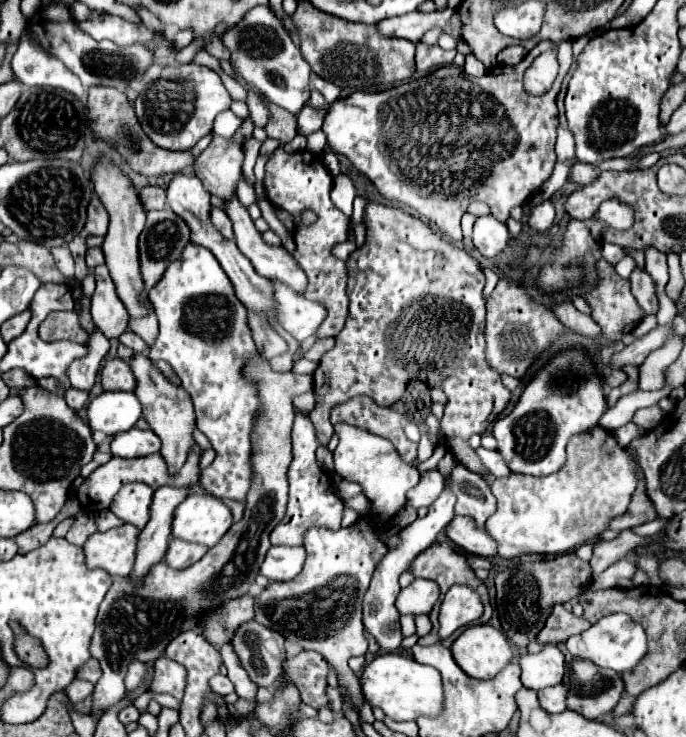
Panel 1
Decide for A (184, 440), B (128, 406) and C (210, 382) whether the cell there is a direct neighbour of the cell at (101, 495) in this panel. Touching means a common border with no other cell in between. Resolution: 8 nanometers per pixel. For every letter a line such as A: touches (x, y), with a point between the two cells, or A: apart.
A: touches (181, 466)
B: apart
C: touches (202, 485)

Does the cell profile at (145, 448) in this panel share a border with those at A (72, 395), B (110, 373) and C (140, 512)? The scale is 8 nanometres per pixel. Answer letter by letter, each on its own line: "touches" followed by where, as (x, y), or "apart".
A: apart
B: apart
C: apart

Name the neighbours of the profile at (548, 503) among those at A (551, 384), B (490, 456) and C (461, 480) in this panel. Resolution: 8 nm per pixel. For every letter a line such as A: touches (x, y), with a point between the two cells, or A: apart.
A: touches (565, 460)
B: touches (503, 476)
C: touches (496, 505)

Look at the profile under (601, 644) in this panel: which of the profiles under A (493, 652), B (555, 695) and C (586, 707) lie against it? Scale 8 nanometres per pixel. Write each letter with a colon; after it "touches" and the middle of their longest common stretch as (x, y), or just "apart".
A: apart
B: apart
C: touches (597, 665)

